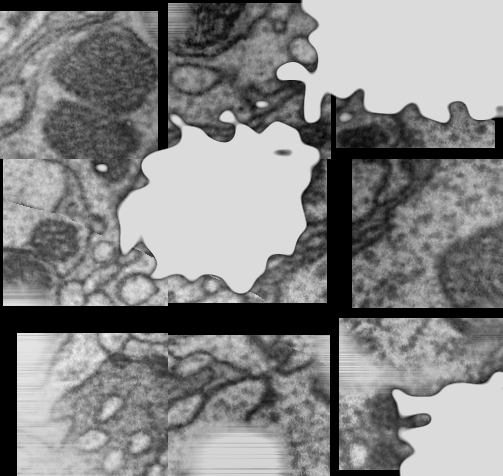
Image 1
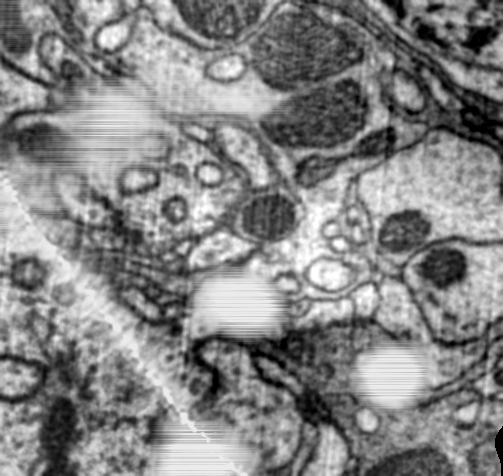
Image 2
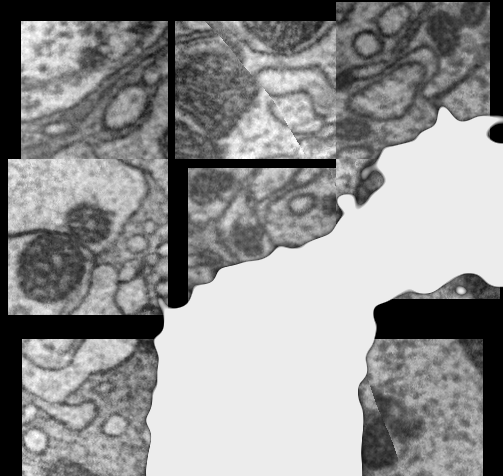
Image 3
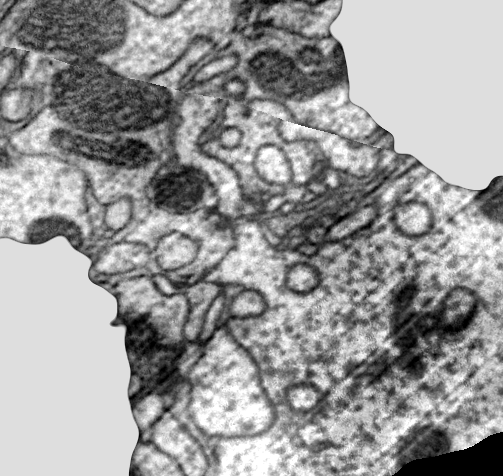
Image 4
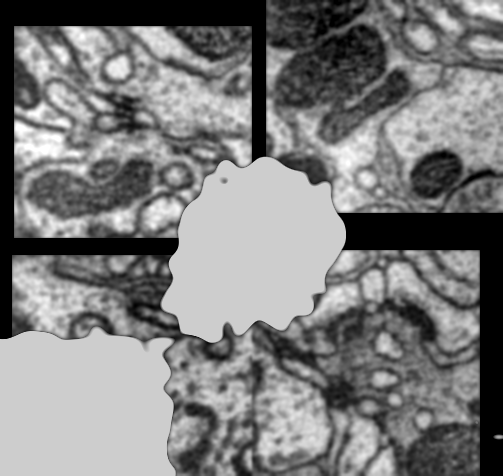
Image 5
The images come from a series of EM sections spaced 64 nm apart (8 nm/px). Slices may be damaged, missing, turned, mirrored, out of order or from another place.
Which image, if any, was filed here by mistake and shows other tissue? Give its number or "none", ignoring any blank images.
none

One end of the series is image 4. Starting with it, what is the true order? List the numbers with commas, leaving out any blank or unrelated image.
4, 5, 2, 1, 3

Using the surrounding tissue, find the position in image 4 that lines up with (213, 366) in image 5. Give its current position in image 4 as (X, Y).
(312, 295)

